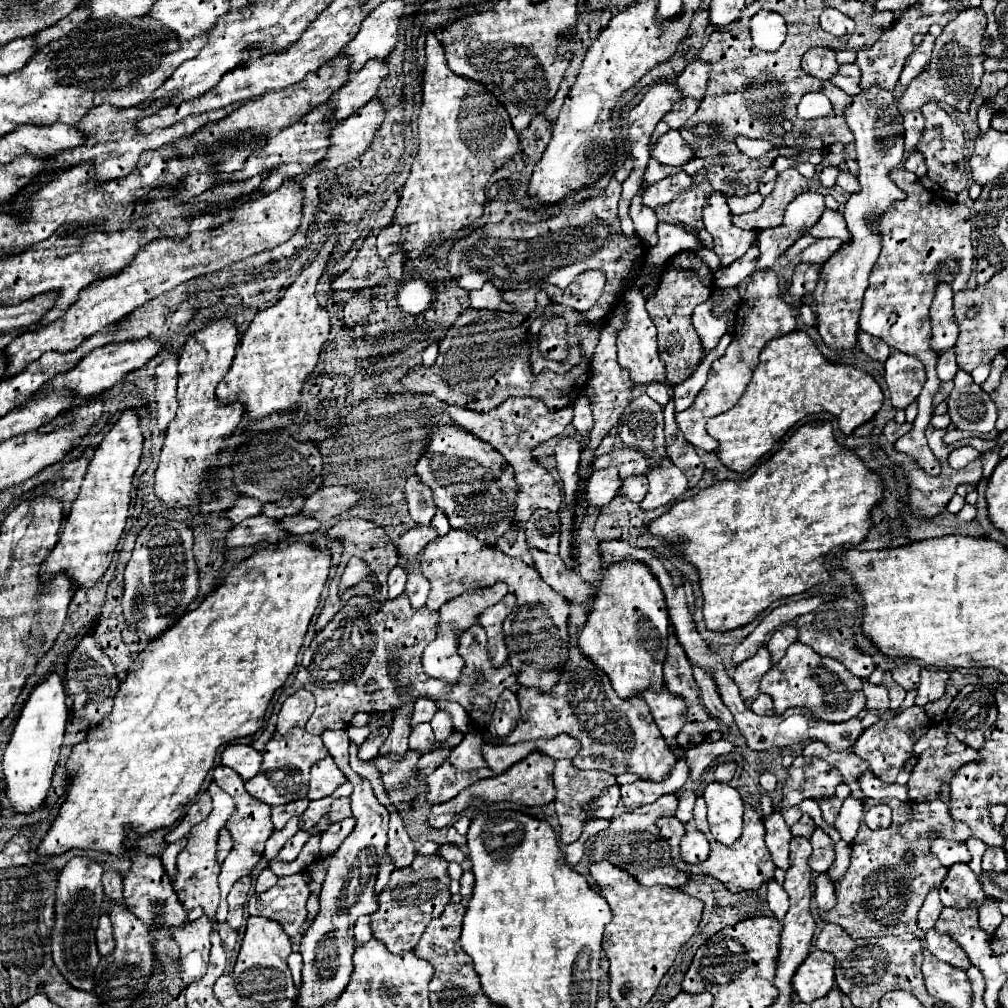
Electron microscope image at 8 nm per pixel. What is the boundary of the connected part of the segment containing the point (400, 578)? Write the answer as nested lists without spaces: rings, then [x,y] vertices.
[[[395,566],[387,576],[389,598],[397,598],[405,590],[405,582],[407,582],[407,570],[401,566]]]

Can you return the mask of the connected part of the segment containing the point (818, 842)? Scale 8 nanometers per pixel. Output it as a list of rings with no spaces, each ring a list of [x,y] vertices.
[[[817,826],[813,836],[811,836],[811,846],[813,846],[813,854],[809,858],[811,870],[817,872],[817,874],[827,872],[829,866],[833,864],[833,860],[835,860],[835,852],[833,852],[835,842],[831,840],[831,836],[823,828]]]

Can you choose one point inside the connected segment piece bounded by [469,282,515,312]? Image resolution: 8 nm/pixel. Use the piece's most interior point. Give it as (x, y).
(488, 297)

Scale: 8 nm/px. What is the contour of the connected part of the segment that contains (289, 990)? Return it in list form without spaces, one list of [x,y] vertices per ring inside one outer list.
[[[249,916],[247,930],[243,936],[243,944],[237,956],[237,964],[233,970],[233,980],[237,992],[245,998],[253,998],[257,1002],[273,1002],[273,1000],[295,1000],[297,990],[291,980],[291,970],[287,966],[287,956],[291,954],[291,942],[279,922],[271,922],[267,918]]]

